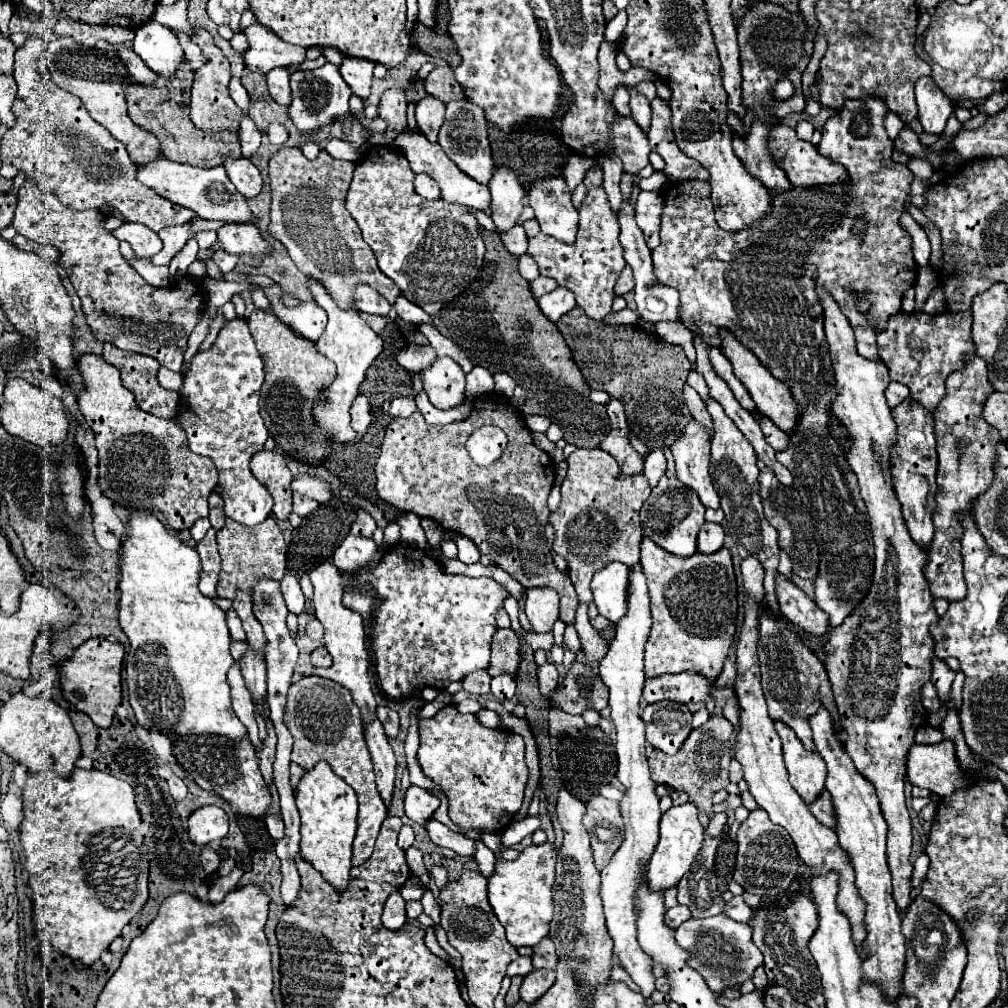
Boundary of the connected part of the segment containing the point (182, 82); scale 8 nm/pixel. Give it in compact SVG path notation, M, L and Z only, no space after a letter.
M188 63L174 77L158 77L152 89L136 85L126 89L128 113L134 123L152 131L162 143L162 155L176 163L188 163L194 167L218 167L224 163L224 151L240 151L240 139L236 133L206 133L190 121L190 89L194 71Z

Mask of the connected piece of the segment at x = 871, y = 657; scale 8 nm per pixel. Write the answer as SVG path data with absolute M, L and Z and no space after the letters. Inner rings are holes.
M822 293L822 305L824 305L824 329L826 329L826 339L828 339L828 351L830 351L830 359L832 359L832 365L834 365L834 381L836 381L836 389L838 389L838 401L834 403L834 417L838 419L838 423L846 429L848 437L846 437L846 459L852 467L852 471L856 473L858 477L858 485L860 485L860 495L866 503L866 509L868 509L868 517L870 517L870 529L872 529L872 539L874 539L874 547L876 547L876 561L874 561L874 585L870 587L870 593L866 597L866 601L850 615L846 617L846 621L838 627L838 629L832 629L830 633L830 641L824 645L824 663L826 663L826 673L828 673L828 679L830 679L830 685L832 685L832 691L834 691L834 699L836 699L836 705L838 705L838 713L840 713L840 723L842 723L842 729L846 731L846 751L850 753L854 765L858 767L858 771L870 779L876 787L876 795L880 799L880 807L882 807L882 813L886 817L886 823L888 823L888 865L890 865L890 873L892 873L892 883L894 883L894 901L898 905L898 909L904 911L908 909L910 905L910 875L912 875L912 865L908 861L908 855L910 855L910 847L912 847L912 825L910 825L910 815L908 815L908 809L906 809L906 803L904 803L904 781L906 781L906 757L908 757L908 751L910 747L914 745L914 735L920 727L924 727L928 723L928 711L926 707L922 705L922 695L920 695L920 689L924 687L924 683L930 681L930 675L932 675L932 659L934 659L934 645L936 645L936 639L932 637L930 633L930 625L938 621L938 613L934 609L934 597L930 593L930 583L924 575L924 567L926 567L926 551L920 549L914 539L910 537L908 533L908 527L906 527L906 519L902 515L902 505L896 497L896 491L894 491L894 477L892 477L892 449L896 447L896 433L898 433L898 427L894 423L894 417L892 417L892 409L890 405L886 403L886 397L884 397L884 391L890 383L890 373L888 373L888 367L882 363L882 361L870 361L870 359L864 359L858 355L856 351L856 341L854 341L854 333L850 329L850 323L848 319L844 317L844 313L838 309L838 303L832 299L832 297L826 297L826 293Z

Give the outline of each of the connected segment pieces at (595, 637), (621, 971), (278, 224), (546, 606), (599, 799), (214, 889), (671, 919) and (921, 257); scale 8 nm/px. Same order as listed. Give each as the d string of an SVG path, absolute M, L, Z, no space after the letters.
M582 603L578 605L578 611L576 611L576 631L580 635L580 641L582 641L584 653L588 655L588 661L600 661L610 645L606 645L602 635L590 625L588 607Z
M612 955L612 977L610 977L612 981L624 981L628 987L632 987L634 991L638 989L632 981L630 981L630 977L628 977L628 973L626 973L626 969L624 967L620 967L620 963L618 963L618 957L616 955Z
M282 147L278 153L272 155L270 159L270 187L272 187L272 213L270 213L270 227L268 231L284 243L288 249L292 261L296 267L308 275L310 279L322 283L330 297L342 307L354 307L354 289L358 285L370 285L376 289L382 297L386 297L390 303L400 295L398 285L390 281L376 265L376 255L374 251L366 245L362 239L360 227L354 221L354 217L346 211L346 195L348 195L348 185L352 181L356 165L348 161L334 159L326 149L320 151L316 159L306 159L304 153L298 147Z
M528 589L526 591L526 607L524 613L532 623L536 633L552 631L552 625L558 619L560 597L554 589Z
M602 795L592 797L586 803L586 809L584 827L594 849L594 863L598 869L604 869L624 841L622 811L616 801L610 801Z
M236 867L230 875L226 875L226 877L218 877L218 879L214 881L214 885L210 887L208 901L210 901L210 903L220 903L220 901L230 893L230 891L236 889L236 883L240 881L242 875L244 875L244 871Z
M676 905L676 907L672 907L672 909L666 911L666 923L670 927L674 927L674 929L680 927L690 917L692 917L692 913L690 913L690 907L688 905Z
M908 209L902 211L902 217L900 217L900 223L902 227L912 235L914 243L912 243L912 249L914 249L914 259L920 267L926 267L930 263L930 241L928 241L928 235L924 233L924 229L912 219L912 215L908 213Z

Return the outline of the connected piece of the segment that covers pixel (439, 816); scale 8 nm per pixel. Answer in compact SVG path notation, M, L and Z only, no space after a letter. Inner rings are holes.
M428 789L429 791L432 791L432 793L434 793L434 795L436 795L437 797L439 797L440 799L440 805L439 808L436 810L436 812L434 813L433 817L440 821L441 823L444 823L444 825L446 825L448 828L450 828L452 831L455 832L461 832L459 827L452 822L452 820L449 818L448 815L448 801L446 796L441 793L440 791L438 791L437 789Z

